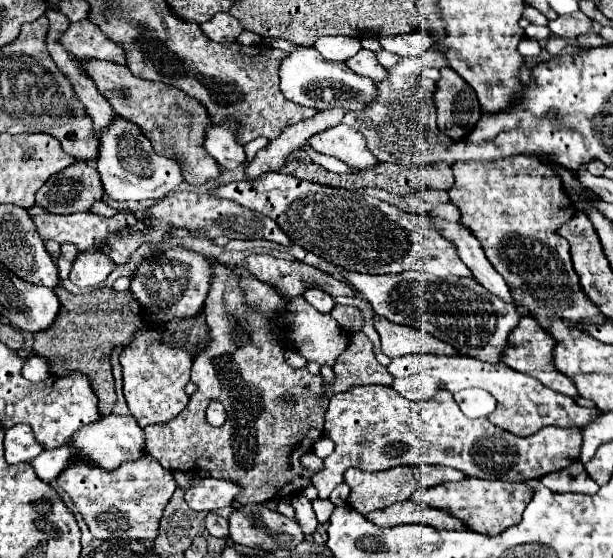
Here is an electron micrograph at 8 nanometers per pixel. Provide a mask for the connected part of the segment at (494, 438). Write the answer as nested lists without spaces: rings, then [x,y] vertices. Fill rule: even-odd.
[[[356,385],[344,393],[338,393],[326,411],[324,435],[334,441],[336,449],[332,455],[324,459],[324,469],[312,477],[312,485],[318,489],[320,499],[328,499],[334,487],[344,483],[344,471],[350,467],[358,467],[362,471],[386,471],[396,465],[444,465],[462,471],[466,477],[478,479],[502,479],[502,481],[528,481],[540,479],[552,469],[564,469],[568,463],[574,463],[580,453],[582,433],[580,429],[540,429],[536,435],[518,437],[492,425],[488,419],[468,419],[454,397],[440,389],[440,393],[426,401],[416,403],[404,399],[392,387],[380,385]]]

